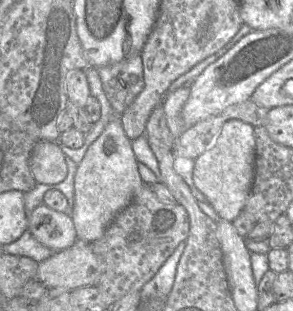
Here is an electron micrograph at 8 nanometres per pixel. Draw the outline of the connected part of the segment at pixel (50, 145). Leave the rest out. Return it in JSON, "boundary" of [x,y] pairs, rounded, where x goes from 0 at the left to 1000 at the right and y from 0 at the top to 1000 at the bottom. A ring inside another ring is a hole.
{"boundary":[[[130,453],[109,479],[99,537],[130,592],[195,592],[232,556],[201,453]]]}

